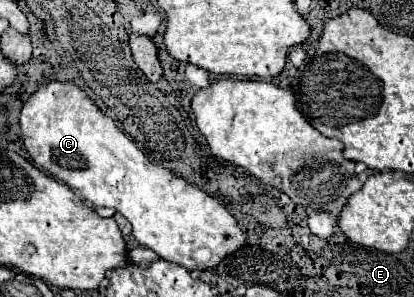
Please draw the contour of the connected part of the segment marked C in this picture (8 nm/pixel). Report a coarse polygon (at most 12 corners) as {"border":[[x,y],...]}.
{"border":[[72,82],[20,112],[40,170],[190,272],[246,234]]}

